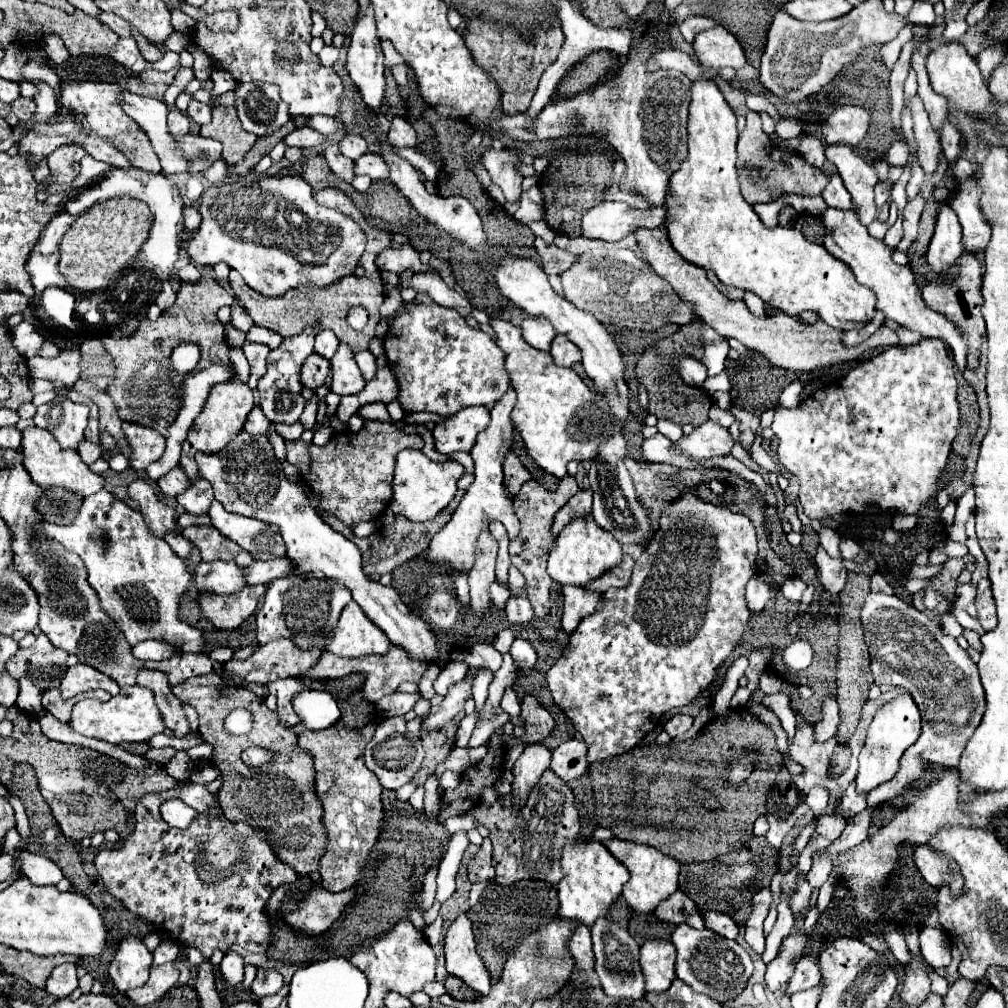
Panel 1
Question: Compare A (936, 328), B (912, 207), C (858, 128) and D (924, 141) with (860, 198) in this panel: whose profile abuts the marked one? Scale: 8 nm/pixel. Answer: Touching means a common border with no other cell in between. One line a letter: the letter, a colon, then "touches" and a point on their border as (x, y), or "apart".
A: touches (858, 218)
B: apart
C: touches (835, 143)
D: apart

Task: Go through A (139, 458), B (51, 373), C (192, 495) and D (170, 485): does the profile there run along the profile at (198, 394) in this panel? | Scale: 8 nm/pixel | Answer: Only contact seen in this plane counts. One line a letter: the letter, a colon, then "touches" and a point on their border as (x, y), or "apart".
A: touches (160, 457)
B: apart
C: apart
D: touches (168, 471)

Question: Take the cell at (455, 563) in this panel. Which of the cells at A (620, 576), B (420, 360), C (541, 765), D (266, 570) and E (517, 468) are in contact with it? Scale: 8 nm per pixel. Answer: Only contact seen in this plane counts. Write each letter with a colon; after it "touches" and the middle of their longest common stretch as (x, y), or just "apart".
A: apart
B: touches (499, 398)
C: apart
D: apart
E: touches (503, 466)

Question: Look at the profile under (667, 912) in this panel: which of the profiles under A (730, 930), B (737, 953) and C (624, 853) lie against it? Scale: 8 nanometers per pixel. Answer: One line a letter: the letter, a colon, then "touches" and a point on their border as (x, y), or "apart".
A: touches (703, 917)
B: touches (689, 925)
C: touches (664, 899)

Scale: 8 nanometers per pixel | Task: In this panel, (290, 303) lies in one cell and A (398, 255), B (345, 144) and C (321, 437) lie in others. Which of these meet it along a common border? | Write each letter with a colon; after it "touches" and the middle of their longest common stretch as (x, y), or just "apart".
A: touches (380, 253)
B: apart
C: apart

